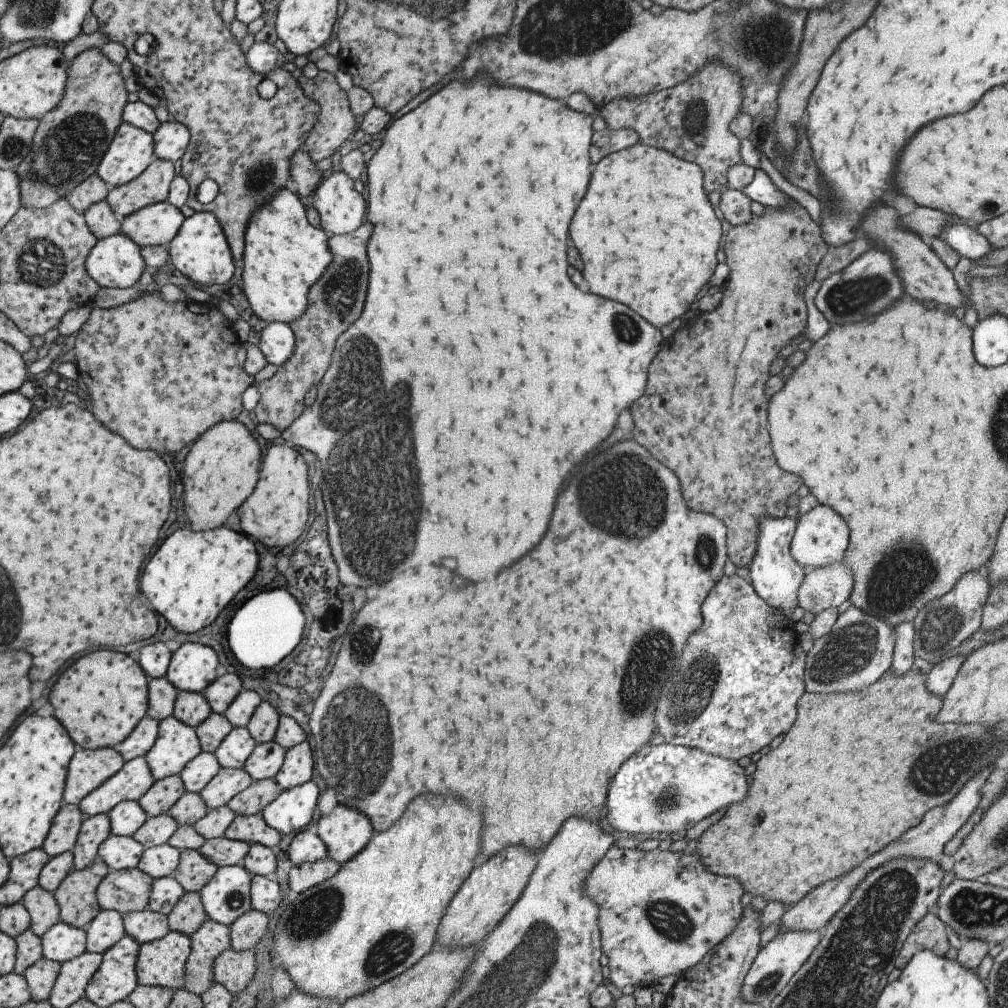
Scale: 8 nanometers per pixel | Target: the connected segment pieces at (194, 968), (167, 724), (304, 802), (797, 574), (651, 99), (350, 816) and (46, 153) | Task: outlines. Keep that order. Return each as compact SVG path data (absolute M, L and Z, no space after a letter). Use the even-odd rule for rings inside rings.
M206 918L201 926L190 935L190 951L184 964L184 975L182 980L182 988L187 992L199 995L205 992L211 983L214 982L212 971L213 961L215 957L225 949L230 948L230 932L229 927L223 923L218 923Z
M173 715L158 721L154 745L144 754L153 780L178 775L201 751L194 728L179 722Z
M313 781L282 790L260 813L262 819L280 835L308 828L319 790Z
M783 515L783 518L771 518L771 517L759 517L756 520L756 547L754 550L754 556L751 557L748 564L749 578L751 578L751 586L753 590L771 607L789 608L791 604L791 598L795 598L795 592L799 588L803 578L802 567L790 553L790 542L796 527L796 518L789 518L789 516Z
M709 62L700 71L668 89L643 93L634 102L630 97L621 97L605 103L599 108L599 115L609 129L630 128L638 133L638 142L650 147L666 150L676 157L695 163L702 172L703 188L706 194L713 190L728 188L726 172L728 167L741 163L739 141L729 130L730 122L740 111L740 77L730 68Z
M338 804L326 816L320 816L313 830L324 842L327 856L341 864L363 848L373 828L362 812Z
M91 47L82 50L68 64L64 93L51 110L38 119L38 125L32 138L28 155L13 169L19 177L21 207L42 209L53 204L59 197L65 197L71 188L78 185L85 177L96 172L97 165L107 150L116 128L122 121L122 110L126 105L124 79L121 77L119 65L111 62L100 53L99 48Z

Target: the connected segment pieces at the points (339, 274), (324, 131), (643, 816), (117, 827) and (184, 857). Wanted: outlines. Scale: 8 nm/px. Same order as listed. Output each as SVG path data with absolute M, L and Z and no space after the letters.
M363 222L351 234L329 235L326 240L331 255L328 267L310 286L306 294L306 310L288 325L294 334L294 347L290 357L280 364L274 374L257 384L259 400L254 414L259 423L271 424L277 430L285 430L304 409L305 392L317 386L331 362L336 338L355 318L359 318L367 284L367 258L365 244L371 236L371 224Z
M317 71L313 78L307 78L304 75L296 78L296 83L302 90L302 93L318 104L320 111L316 118L313 128L307 133L301 148L307 153L307 156L314 162L319 162L327 156L331 156L344 140L357 136L355 130L355 119L348 105L348 96L335 82L333 73L327 71Z
M647 744L623 762L609 782L605 819L622 838L676 839L714 811L739 805L748 786L749 777L735 761L681 745Z
M138 801L118 802L106 812L110 824L110 834L118 837L130 837L147 818Z
M183 849L171 876L185 893L198 893L213 878L216 869L217 867L207 862L198 851Z

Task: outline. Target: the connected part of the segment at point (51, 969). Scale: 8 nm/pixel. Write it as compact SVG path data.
M43 956L25 969L22 974L33 1001L47 1001L61 965Z

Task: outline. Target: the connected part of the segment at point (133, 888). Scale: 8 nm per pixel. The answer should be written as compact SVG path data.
M137 868L109 870L95 891L98 907L104 911L117 911L120 915L144 911L152 880Z

